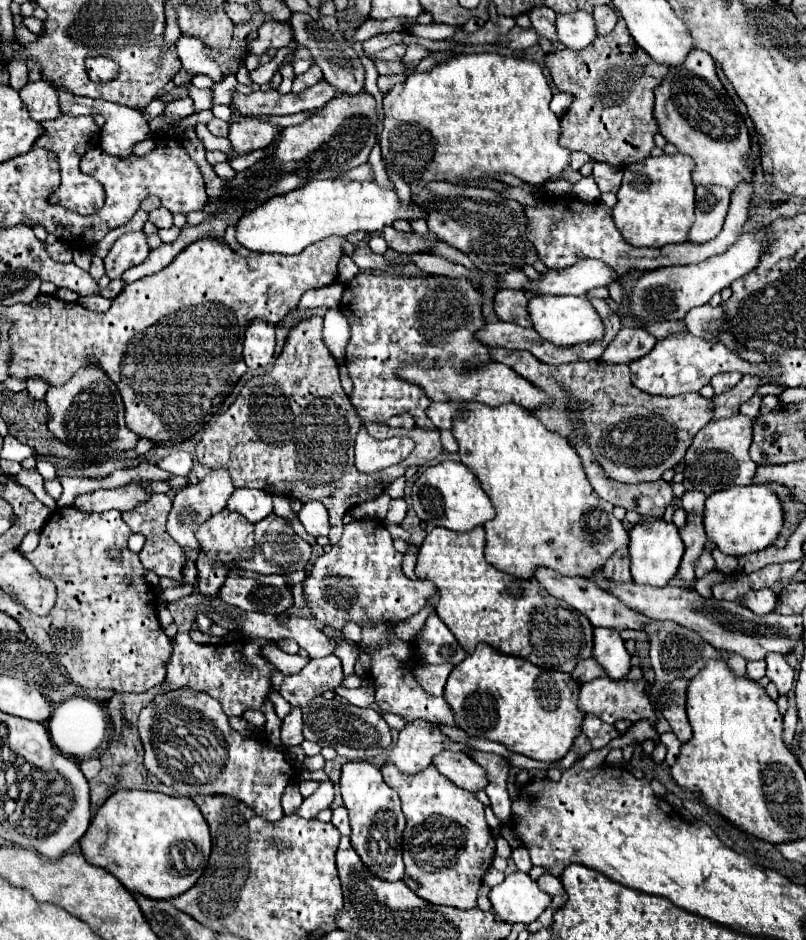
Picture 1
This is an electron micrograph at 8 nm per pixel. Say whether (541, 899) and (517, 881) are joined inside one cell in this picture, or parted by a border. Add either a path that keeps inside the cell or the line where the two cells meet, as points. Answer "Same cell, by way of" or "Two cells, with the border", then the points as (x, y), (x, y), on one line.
Same cell, by way of (526, 896)

